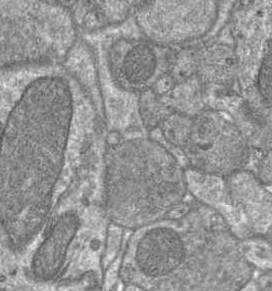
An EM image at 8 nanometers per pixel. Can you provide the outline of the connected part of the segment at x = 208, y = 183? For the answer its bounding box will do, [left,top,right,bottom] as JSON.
[184,167,253,240]

